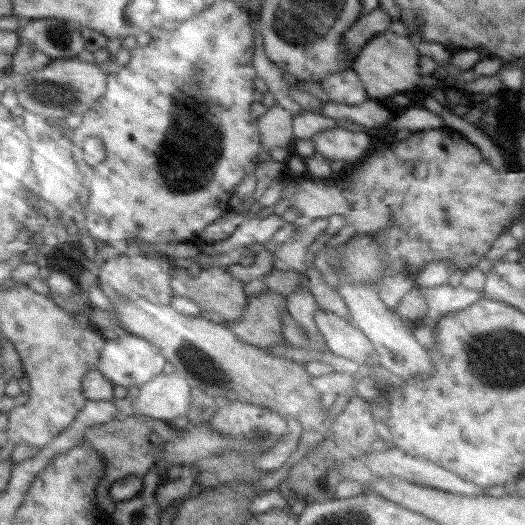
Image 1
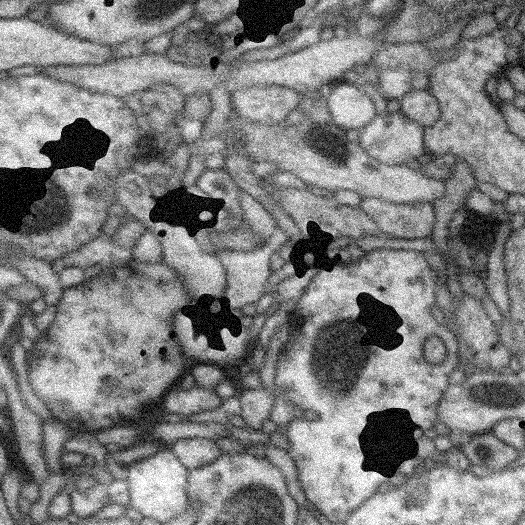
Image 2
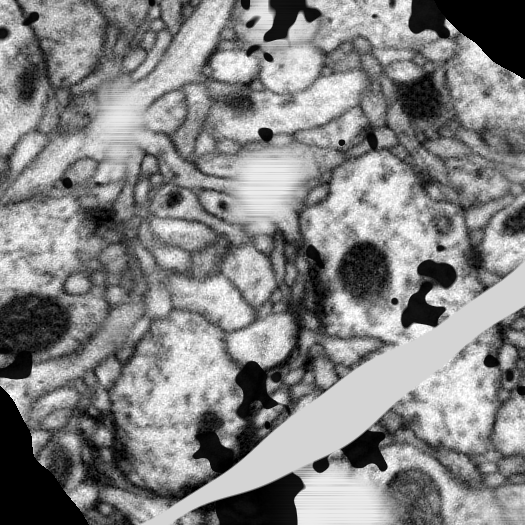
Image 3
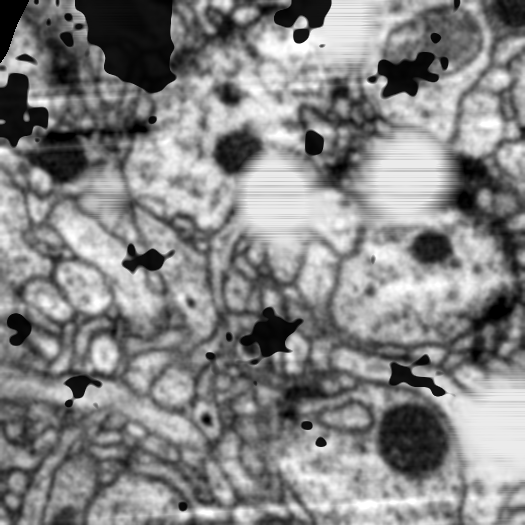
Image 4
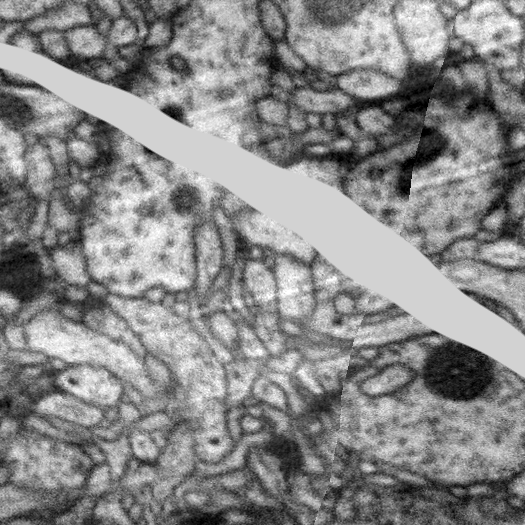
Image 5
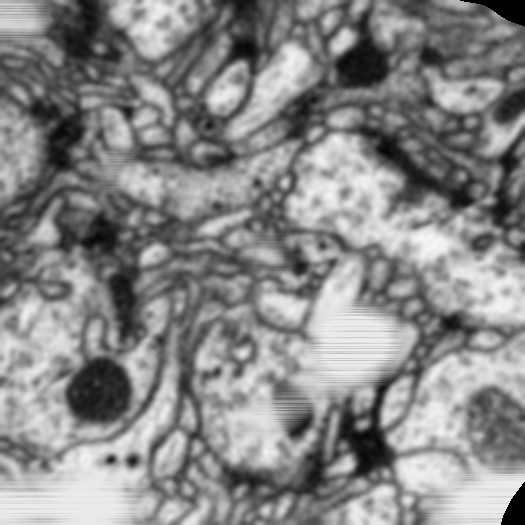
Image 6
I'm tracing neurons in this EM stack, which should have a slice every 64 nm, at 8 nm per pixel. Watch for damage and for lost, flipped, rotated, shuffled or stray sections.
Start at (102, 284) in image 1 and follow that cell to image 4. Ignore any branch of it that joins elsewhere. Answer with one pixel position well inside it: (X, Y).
(116, 216)

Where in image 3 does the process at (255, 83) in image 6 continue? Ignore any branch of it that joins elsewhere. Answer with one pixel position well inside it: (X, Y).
(243, 116)

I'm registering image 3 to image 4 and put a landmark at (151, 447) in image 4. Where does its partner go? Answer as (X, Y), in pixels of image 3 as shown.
(126, 75)

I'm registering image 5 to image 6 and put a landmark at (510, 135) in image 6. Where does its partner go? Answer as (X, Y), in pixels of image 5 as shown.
(30, 97)

